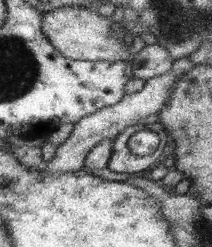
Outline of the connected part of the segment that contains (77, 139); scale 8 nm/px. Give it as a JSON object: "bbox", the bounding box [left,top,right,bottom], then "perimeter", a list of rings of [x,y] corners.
{"bbox":[40,57,195,173],"perimeter":[[[189,57],[177,59],[163,75],[146,80],[141,91],[131,93],[131,95],[124,95],[121,101],[115,105],[101,108],[101,110],[77,120],[77,123],[74,123],[73,133],[61,145],[57,146],[53,159],[48,161],[47,165],[43,163],[40,167],[43,167],[43,170],[47,170],[47,172],[59,173],[81,170],[84,167],[87,152],[97,143],[105,139],[116,138],[119,133],[130,125],[139,123],[141,119],[148,115],[159,113],[159,110],[162,110],[167,104],[167,100],[169,100],[173,84],[179,80],[179,76],[187,72],[189,68],[193,68],[193,66],[195,65],[189,61]]]}

